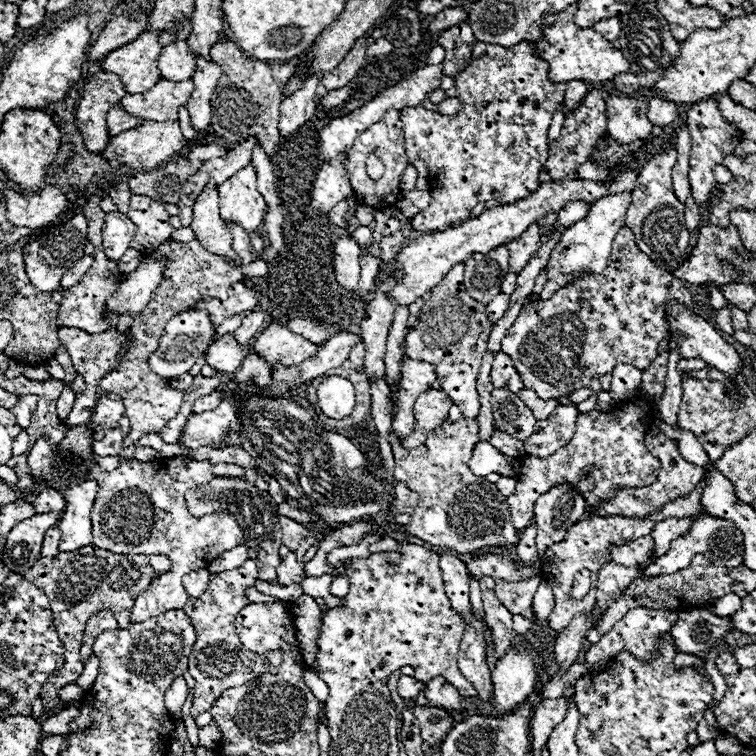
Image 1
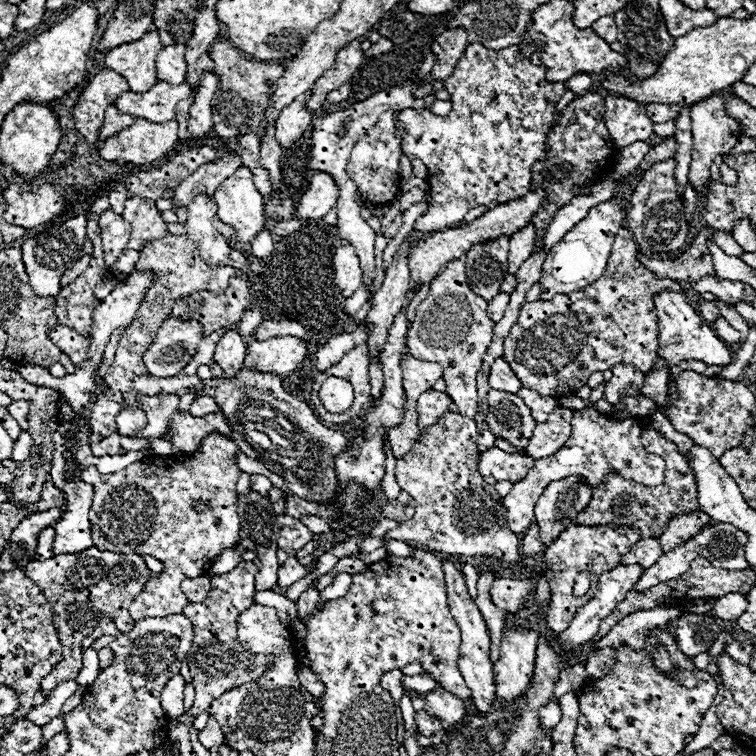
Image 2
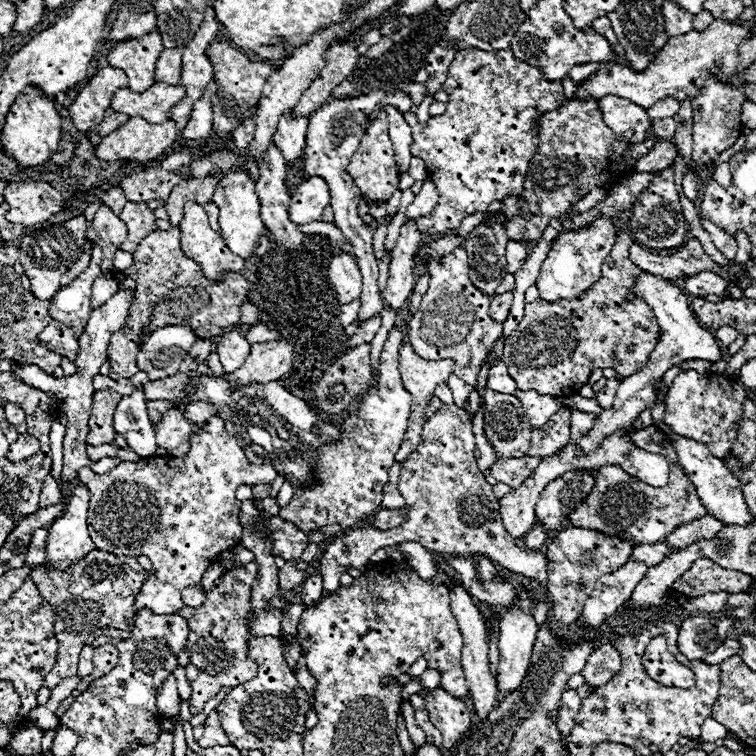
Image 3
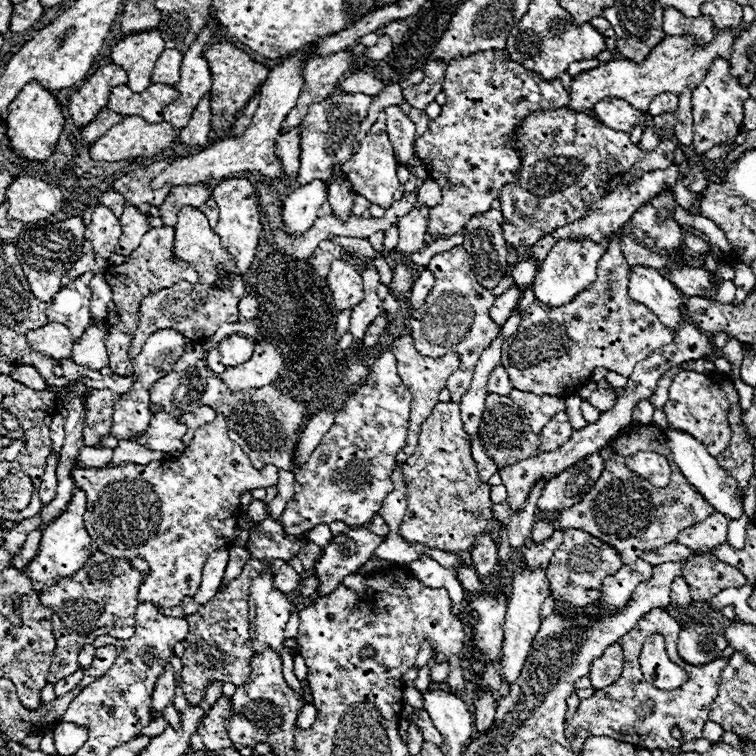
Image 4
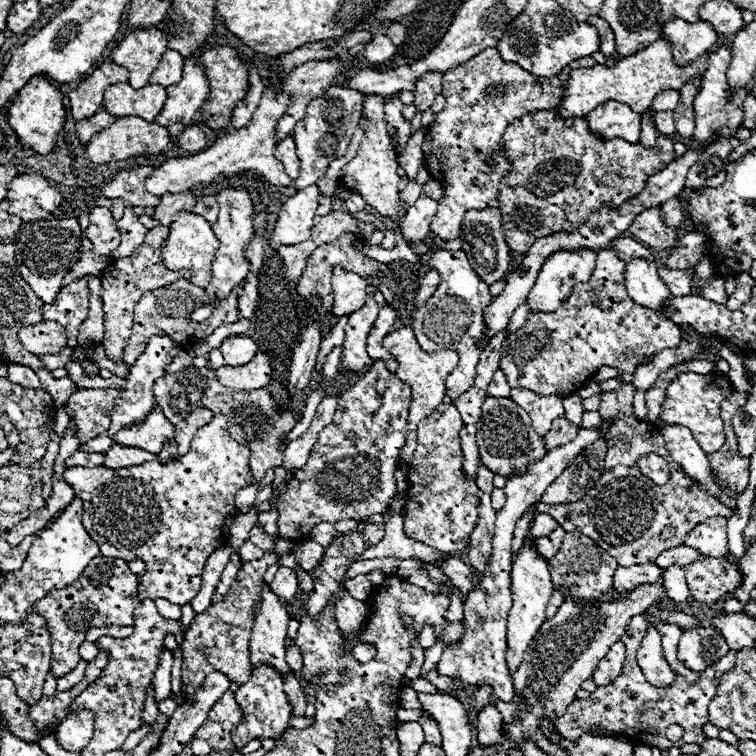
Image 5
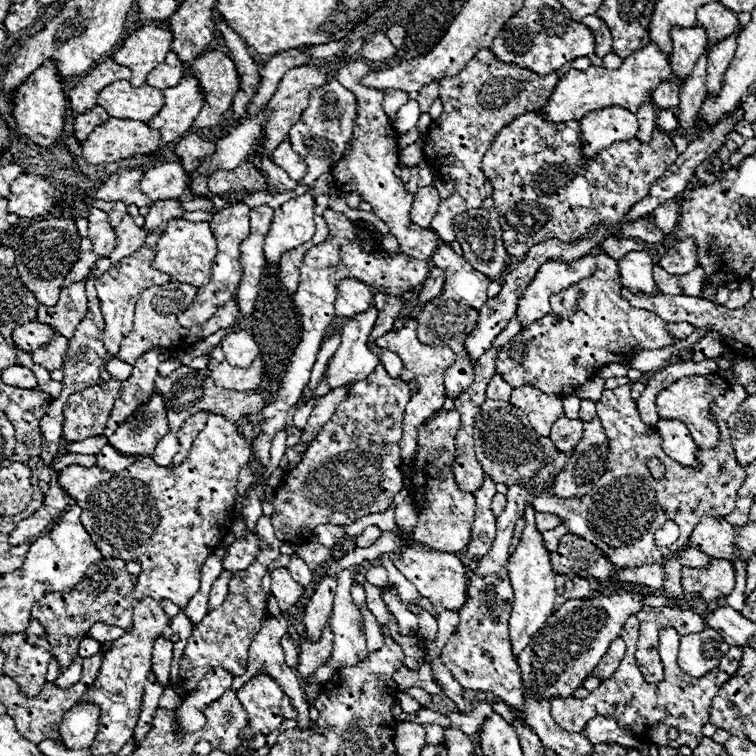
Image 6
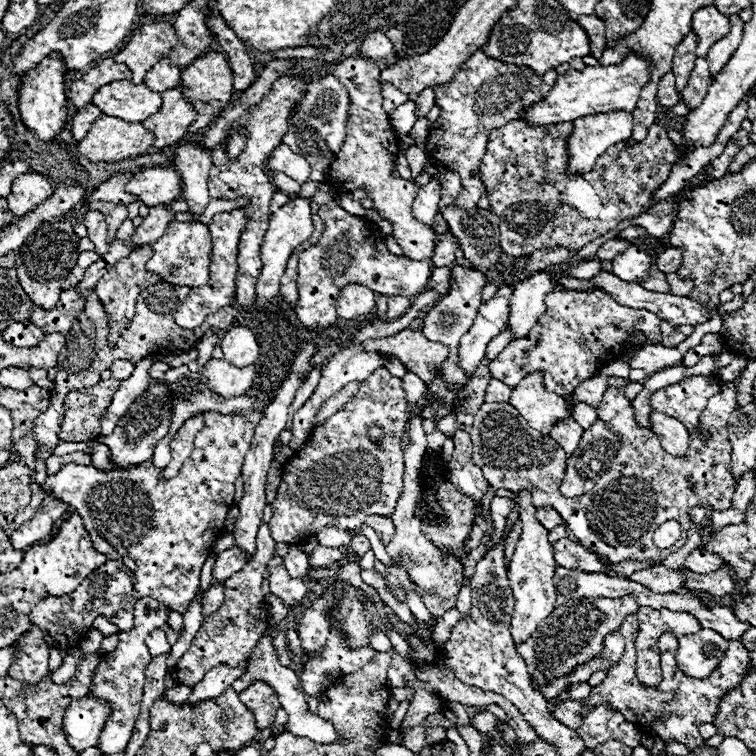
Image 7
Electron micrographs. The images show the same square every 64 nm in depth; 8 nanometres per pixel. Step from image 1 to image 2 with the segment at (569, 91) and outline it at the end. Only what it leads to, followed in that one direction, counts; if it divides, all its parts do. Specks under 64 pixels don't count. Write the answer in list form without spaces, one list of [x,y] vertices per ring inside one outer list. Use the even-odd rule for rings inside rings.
[[[574,74],[568,82],[566,88],[572,90],[576,96],[582,96],[586,90],[590,90],[594,84],[594,76],[592,74]]]

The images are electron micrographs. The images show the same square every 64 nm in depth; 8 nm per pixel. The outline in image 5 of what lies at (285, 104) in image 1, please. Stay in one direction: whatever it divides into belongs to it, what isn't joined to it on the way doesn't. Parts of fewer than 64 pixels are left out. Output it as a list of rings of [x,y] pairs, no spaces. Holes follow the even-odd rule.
[[[286,136],[286,140],[282,140],[276,150],[274,150],[276,160],[282,162],[282,166],[286,168],[286,174],[296,180],[300,176],[300,158],[296,156],[296,146],[294,146],[294,138]]]

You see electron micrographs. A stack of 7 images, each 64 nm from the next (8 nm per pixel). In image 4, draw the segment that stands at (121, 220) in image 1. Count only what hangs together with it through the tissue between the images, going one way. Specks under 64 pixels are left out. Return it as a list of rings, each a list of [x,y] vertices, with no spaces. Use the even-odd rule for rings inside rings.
[[[98,206],[92,214],[92,222],[86,226],[84,238],[94,246],[94,252],[108,260],[114,254],[122,236],[120,220],[106,206]]]

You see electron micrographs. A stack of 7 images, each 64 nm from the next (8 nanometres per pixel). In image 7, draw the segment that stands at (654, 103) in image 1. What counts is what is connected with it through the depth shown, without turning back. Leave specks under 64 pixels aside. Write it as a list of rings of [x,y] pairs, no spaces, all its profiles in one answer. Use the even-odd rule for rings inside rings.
[[[668,72],[660,78],[660,86],[658,86],[658,92],[656,92],[656,100],[662,104],[662,106],[676,106],[680,96],[676,92],[676,82],[674,82],[674,74]]]

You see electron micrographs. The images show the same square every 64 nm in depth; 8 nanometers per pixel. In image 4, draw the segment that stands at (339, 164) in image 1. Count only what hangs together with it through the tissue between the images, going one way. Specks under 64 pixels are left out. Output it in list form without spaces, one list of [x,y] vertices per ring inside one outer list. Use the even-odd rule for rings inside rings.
[[[314,180],[302,188],[296,188],[282,204],[282,220],[284,232],[294,236],[302,236],[316,220],[316,212],[326,202],[326,186],[320,180]]]

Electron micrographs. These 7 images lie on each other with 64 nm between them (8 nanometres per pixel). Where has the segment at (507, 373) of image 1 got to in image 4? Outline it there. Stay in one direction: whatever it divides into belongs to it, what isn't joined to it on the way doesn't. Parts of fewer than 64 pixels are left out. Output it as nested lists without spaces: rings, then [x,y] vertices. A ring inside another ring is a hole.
[[[496,366],[490,374],[490,380],[488,380],[488,388],[486,388],[490,394],[498,394],[498,396],[508,396],[512,392],[512,384],[510,384],[510,378],[506,374],[506,370],[502,366]]]

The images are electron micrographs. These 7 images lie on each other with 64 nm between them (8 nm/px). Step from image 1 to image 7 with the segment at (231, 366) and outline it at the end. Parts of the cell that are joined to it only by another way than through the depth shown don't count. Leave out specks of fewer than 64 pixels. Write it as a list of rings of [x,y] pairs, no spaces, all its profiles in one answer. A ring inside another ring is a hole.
[[[242,326],[230,328],[222,336],[220,348],[224,352],[224,358],[238,368],[254,364],[260,354],[260,346],[256,342],[256,336],[248,328],[242,328]]]

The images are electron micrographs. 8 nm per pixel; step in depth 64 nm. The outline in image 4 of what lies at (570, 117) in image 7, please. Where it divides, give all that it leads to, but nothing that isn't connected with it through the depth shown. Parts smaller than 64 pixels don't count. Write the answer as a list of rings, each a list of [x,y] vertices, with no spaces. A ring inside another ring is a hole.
[[[714,28],[714,30],[716,30],[716,36],[706,48],[696,48],[694,36],[686,36],[686,38],[666,36],[638,64],[634,60],[624,58],[624,60],[604,62],[598,68],[576,74],[572,78],[568,108],[576,110],[576,112],[584,112],[584,110],[592,110],[604,98],[620,98],[620,100],[626,100],[632,108],[646,114],[650,102],[658,94],[672,92],[672,94],[680,96],[684,86],[696,88],[702,82],[702,78],[706,76],[706,72],[708,72],[708,68],[716,56],[726,56],[726,60],[730,60],[730,56],[732,56],[732,44],[734,44],[736,34],[734,32],[722,32],[718,28]]]

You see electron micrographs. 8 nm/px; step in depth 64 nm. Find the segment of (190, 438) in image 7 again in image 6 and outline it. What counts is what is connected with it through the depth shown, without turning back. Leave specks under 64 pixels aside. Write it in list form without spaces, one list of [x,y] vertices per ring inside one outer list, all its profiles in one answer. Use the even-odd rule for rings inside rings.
[[[208,412],[192,414],[192,416],[180,426],[180,430],[178,430],[178,434],[176,434],[178,444],[180,444],[180,450],[178,450],[178,454],[174,456],[172,464],[180,464],[182,460],[186,460],[186,456],[188,456],[190,450],[192,450],[192,442],[194,442],[194,438],[196,438],[198,432],[206,426],[206,416],[208,416]]]

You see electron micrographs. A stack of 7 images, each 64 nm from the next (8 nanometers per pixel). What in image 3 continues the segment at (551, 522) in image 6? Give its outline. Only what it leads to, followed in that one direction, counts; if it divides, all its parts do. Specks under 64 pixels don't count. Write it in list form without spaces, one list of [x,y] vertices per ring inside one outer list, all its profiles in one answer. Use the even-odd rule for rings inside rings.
[[[536,522],[534,528],[530,528],[524,544],[526,544],[526,548],[542,548],[546,542],[548,542],[548,532],[544,530],[544,526],[540,522]]]

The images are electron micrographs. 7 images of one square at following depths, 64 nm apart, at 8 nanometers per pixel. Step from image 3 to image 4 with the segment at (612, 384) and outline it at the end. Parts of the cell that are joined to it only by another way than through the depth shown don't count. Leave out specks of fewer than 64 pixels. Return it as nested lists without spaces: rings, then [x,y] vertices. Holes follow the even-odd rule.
[[[600,388],[600,390],[596,390],[596,392],[588,398],[588,402],[604,412],[604,410],[608,410],[608,408],[614,406],[614,390],[602,390],[602,388]]]

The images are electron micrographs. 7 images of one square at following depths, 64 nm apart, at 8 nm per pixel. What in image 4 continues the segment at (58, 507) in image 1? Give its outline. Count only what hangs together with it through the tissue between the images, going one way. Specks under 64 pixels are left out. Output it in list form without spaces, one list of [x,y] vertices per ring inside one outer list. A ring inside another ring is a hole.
[[[52,450],[48,460],[46,460],[46,470],[44,470],[44,476],[42,476],[40,490],[38,490],[40,492],[40,500],[44,504],[48,504],[54,498],[54,494],[56,494],[56,460],[58,460],[58,456]]]

